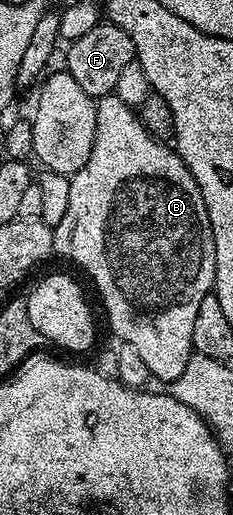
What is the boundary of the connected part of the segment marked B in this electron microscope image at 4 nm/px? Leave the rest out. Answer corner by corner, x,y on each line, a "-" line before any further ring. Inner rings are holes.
116,95
97,97
95,140
92,142
91,154
84,166
70,176
70,189
68,190
68,211
64,218
54,227
54,252
57,255
67,256
78,268
83,268
90,275
102,304
106,307
106,320
110,328
119,337
121,343
133,346
144,366
148,366
151,377
155,381
169,382
175,380
183,373
184,366
190,360
194,343
192,342
192,325
196,322
196,310
200,301
211,295
216,274
216,246
212,238
212,226
208,222
208,210
204,206
204,194
200,194
200,186
196,186
196,178
184,166
177,151
169,143
158,140
140,122
137,111
130,108

